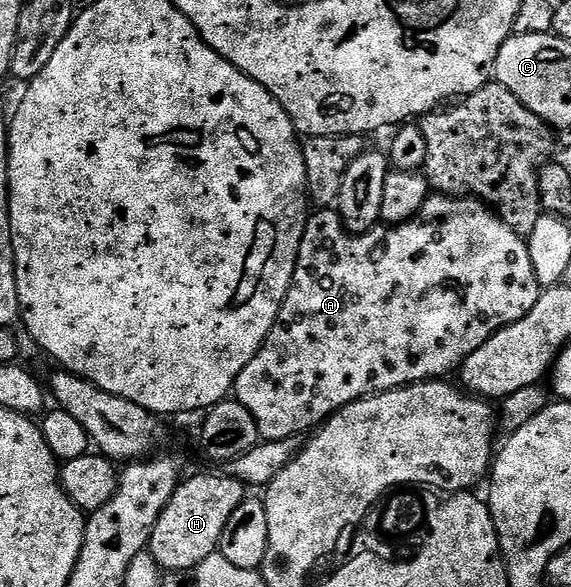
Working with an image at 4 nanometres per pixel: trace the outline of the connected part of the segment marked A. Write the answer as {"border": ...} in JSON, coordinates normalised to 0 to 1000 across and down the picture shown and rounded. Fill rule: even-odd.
{"border":[[[760,329],[746,337],[741,354],[720,378],[694,382],[662,382],[639,399],[615,399],[597,383],[588,356],[562,354],[557,365],[543,363],[534,375],[534,394],[520,424],[520,448],[513,475],[506,486],[503,504],[489,525],[489,538],[454,593],[454,600],[419,634],[415,651],[406,661],[413,683],[440,702],[450,724],[452,741],[466,753],[517,746],[532,741],[532,733],[546,734],[560,727],[569,714],[601,697],[604,692],[627,685],[648,671],[669,671],[680,664],[701,664],[706,658],[723,658],[729,651],[755,651],[778,646],[786,635],[799,632],[827,596],[839,593],[879,555],[902,552],[944,511],[951,489],[930,457],[926,414],[914,400],[902,397],[877,371],[863,363],[841,337],[820,334],[781,334]]]}

